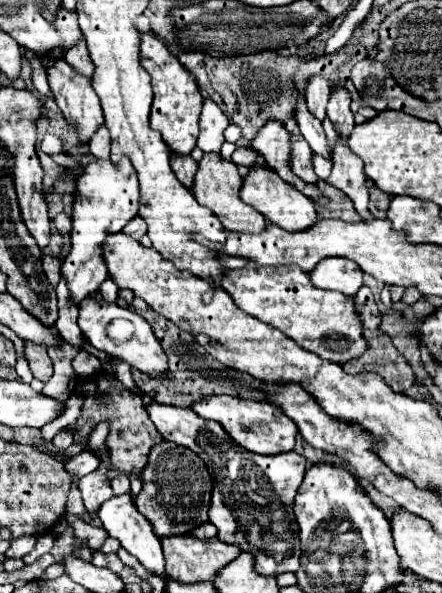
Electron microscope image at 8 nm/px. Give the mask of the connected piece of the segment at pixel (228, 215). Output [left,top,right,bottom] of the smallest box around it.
[191,153,267,233]

